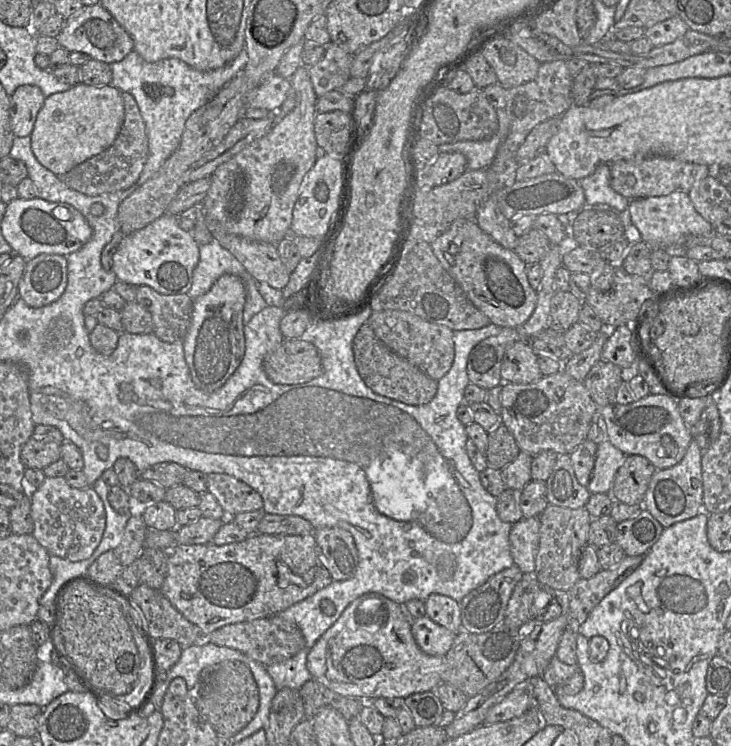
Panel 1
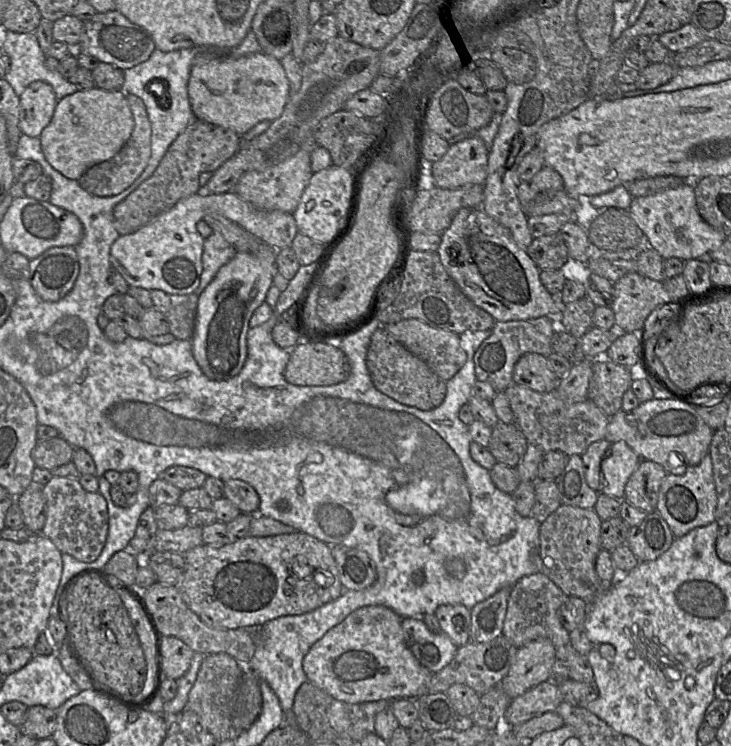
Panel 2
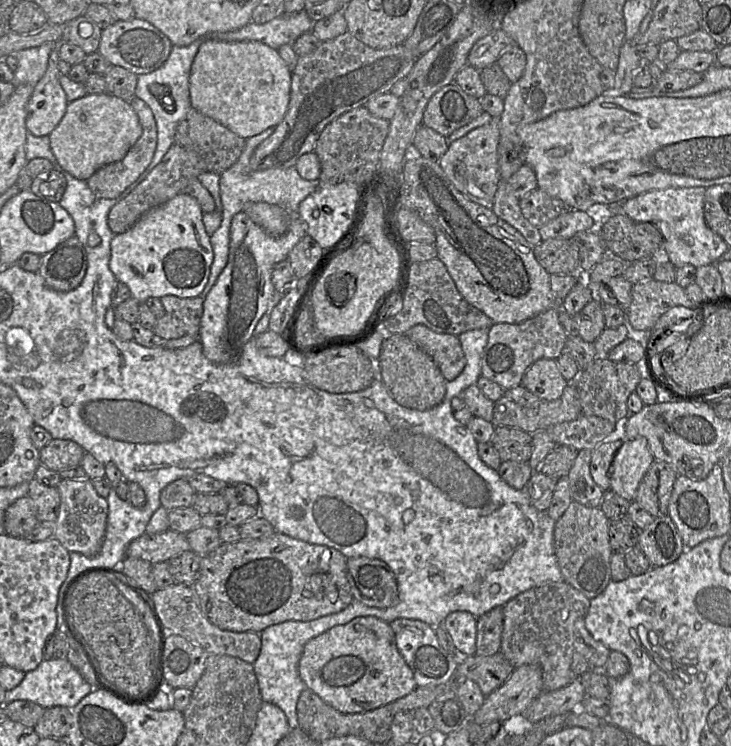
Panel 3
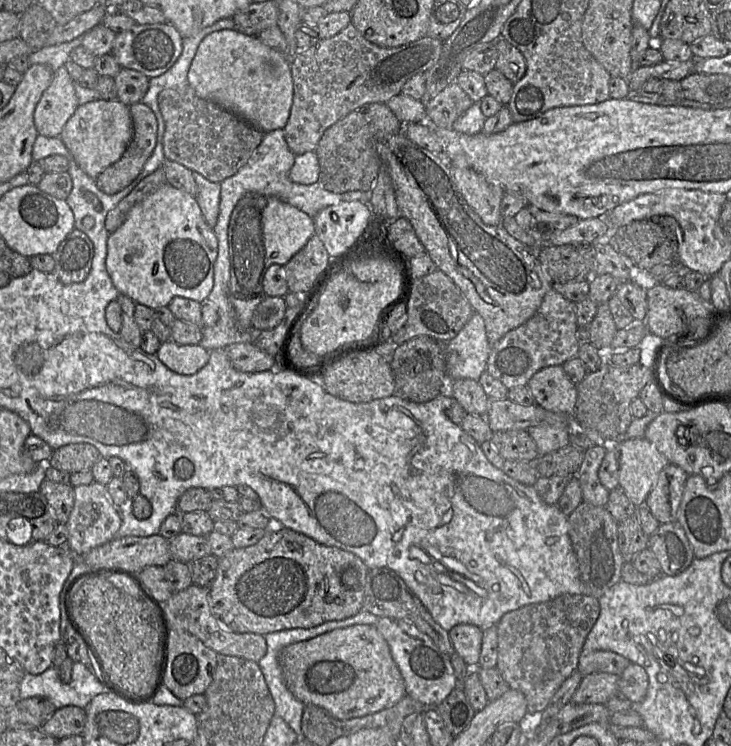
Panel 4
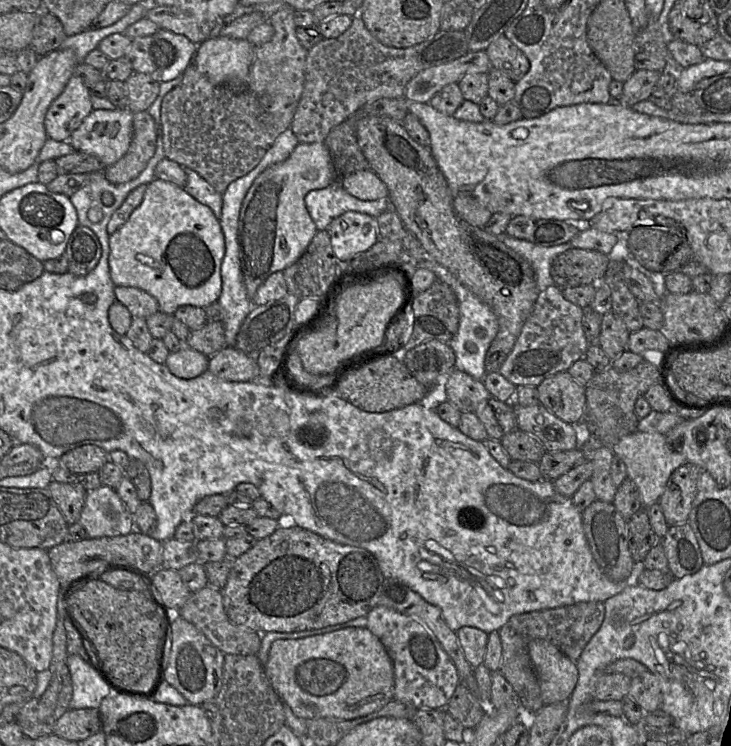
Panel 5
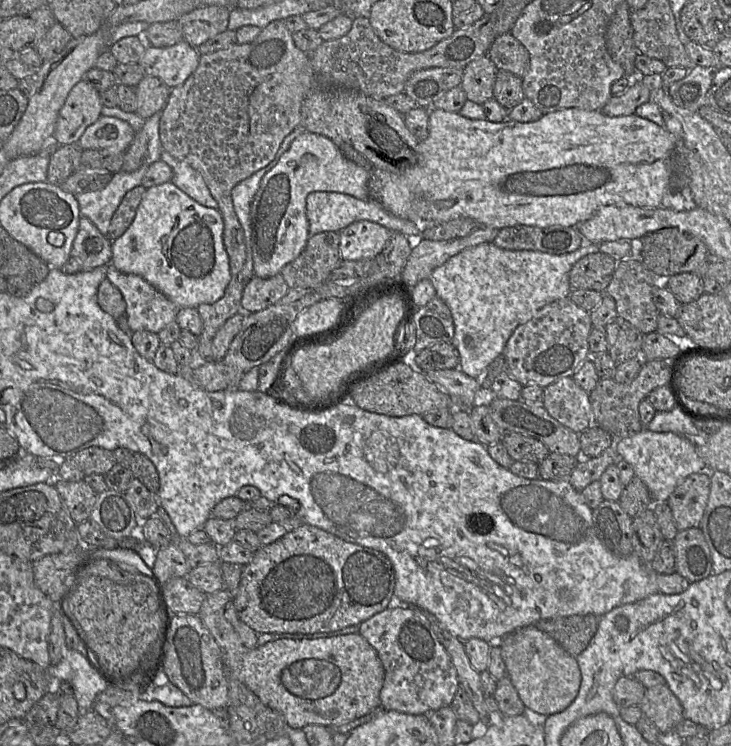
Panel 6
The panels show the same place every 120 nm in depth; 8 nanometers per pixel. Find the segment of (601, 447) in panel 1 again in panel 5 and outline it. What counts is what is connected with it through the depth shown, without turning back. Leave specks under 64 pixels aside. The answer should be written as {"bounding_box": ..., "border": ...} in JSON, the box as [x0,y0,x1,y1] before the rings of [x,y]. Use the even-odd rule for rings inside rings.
{"bounding_box":[611,432,687,507],"border":[[[640,432],[622,437],[611,447],[613,454],[626,465],[629,479],[637,486],[643,507],[649,507],[659,502],[672,472],[687,463],[686,458],[673,450],[667,443],[665,434],[657,432]]]}

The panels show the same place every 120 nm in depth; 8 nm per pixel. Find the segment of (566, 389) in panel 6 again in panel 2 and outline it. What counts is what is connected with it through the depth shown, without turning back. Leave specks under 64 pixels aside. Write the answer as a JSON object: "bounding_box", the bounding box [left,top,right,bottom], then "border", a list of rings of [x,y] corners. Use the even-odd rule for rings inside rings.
{"bounding_box":[513,353,559,392],"border":[[[527,353],[515,364],[513,383],[537,392],[550,392],[557,388],[559,379],[551,369],[546,356]]]}

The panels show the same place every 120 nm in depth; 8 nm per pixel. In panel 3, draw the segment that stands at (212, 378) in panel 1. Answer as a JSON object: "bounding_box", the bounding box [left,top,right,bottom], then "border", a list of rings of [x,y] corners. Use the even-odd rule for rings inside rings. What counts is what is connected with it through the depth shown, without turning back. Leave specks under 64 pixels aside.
{"bounding_box":[199,211,306,364],"border":[[[243,211],[234,215],[228,262],[203,302],[199,341],[208,360],[229,364],[239,358],[244,345],[255,336],[258,321],[269,310],[275,291],[271,280],[274,266],[287,259],[293,247],[306,235],[306,224],[294,214],[288,230],[279,237],[267,234]]]}

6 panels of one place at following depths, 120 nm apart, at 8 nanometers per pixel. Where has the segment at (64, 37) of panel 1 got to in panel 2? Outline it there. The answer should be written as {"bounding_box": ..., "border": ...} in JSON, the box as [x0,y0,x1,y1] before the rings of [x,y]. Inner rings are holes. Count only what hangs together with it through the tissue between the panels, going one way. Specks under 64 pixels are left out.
{"bounding_box":[75,10,155,71],"border":[[[114,10],[97,12],[90,20],[84,22],[84,32],[75,52],[91,55],[100,62],[112,64],[124,71],[146,61],[155,49],[152,37],[144,28]]]}

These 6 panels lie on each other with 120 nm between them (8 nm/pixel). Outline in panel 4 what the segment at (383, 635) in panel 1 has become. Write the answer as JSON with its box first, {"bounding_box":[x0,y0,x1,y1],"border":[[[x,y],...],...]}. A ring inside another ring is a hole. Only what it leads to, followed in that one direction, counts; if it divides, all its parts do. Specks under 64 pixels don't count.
{"bounding_box":[278,625,406,720],"border":[[[351,625],[290,644],[281,649],[278,662],[286,687],[299,701],[304,705],[319,706],[340,720],[378,712],[394,705],[406,696],[405,681],[392,657],[389,645],[373,625]]]}

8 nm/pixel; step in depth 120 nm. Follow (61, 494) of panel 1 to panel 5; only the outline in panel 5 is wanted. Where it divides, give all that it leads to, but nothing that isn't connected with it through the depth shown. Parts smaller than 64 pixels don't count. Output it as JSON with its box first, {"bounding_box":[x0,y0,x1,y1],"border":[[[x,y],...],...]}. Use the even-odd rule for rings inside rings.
{"bounding_box":[78,485,135,538],"border":[[[101,485],[88,490],[78,523],[89,538],[127,535],[135,529],[135,516],[124,505],[116,489]]]}

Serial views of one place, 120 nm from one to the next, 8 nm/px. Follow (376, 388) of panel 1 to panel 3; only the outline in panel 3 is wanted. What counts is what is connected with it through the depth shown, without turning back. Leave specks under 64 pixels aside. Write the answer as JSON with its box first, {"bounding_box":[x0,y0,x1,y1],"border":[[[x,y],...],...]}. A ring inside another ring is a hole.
{"bounding_box":[379,334,446,411],"border":[[[405,334],[385,338],[379,356],[379,372],[385,388],[401,406],[420,411],[440,404],[446,393],[446,380],[432,358]]]}

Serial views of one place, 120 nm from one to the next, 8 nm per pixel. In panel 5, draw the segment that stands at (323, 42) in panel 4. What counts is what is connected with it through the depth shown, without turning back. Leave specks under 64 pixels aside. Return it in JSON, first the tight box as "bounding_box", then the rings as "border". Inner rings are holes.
{"bounding_box":[290,16,468,143],"border":[[[359,16],[352,17],[350,27],[337,38],[322,39],[308,50],[304,89],[290,129],[299,143],[324,142],[329,132],[366,104],[382,98],[403,98],[408,82],[419,72],[454,61],[468,53],[464,31],[439,31],[433,37],[408,48],[393,48],[380,43]]]}

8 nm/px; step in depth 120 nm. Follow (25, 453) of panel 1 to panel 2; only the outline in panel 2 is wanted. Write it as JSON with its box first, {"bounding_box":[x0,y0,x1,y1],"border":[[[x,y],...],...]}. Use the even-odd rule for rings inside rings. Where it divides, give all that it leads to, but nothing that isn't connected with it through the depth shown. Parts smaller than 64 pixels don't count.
{"bounding_box":[31,437,74,471],"border":[[[61,437],[37,441],[31,456],[37,468],[52,471],[72,462],[74,447]]]}

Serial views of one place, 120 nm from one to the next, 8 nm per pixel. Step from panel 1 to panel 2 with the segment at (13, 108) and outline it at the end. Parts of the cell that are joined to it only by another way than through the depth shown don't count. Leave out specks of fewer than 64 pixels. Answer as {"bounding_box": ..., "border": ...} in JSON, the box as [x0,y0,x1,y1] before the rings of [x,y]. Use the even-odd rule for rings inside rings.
{"bounding_box":[19,81,57,137],"border":[[[43,81],[31,83],[19,97],[21,133],[39,137],[50,123],[57,101],[55,92],[48,83]]]}

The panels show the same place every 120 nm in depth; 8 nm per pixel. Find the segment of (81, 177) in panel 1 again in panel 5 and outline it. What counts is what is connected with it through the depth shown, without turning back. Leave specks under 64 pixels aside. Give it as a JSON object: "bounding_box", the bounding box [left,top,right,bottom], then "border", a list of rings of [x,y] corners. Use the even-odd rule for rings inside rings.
{"bounding_box":[105,111,157,184],"border":[[[148,111],[133,113],[133,138],[126,154],[114,165],[106,167],[105,178],[113,184],[129,182],[140,175],[156,151],[157,131],[153,117]]]}

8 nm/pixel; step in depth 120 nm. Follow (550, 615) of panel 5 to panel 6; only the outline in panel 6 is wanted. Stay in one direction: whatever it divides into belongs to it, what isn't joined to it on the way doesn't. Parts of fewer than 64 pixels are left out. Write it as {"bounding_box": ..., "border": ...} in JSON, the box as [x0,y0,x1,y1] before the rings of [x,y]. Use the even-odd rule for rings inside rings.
{"bounding_box":[534,614,600,657],"border":[[[594,614],[544,619],[534,626],[554,638],[565,651],[577,657],[597,632],[600,617]]]}

